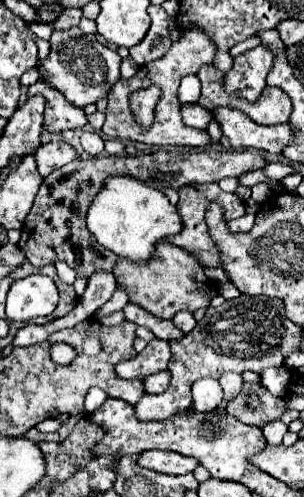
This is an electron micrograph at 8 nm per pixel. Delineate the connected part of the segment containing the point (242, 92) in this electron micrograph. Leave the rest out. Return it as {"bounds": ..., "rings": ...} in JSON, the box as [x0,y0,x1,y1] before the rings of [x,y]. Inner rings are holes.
{"bounds":[223,44,275,102],"rings":[[[265,44],[239,54],[233,60],[233,68],[223,78],[225,92],[247,102],[255,102],[267,86],[265,80],[269,70],[273,68],[273,60],[275,56]]]}

